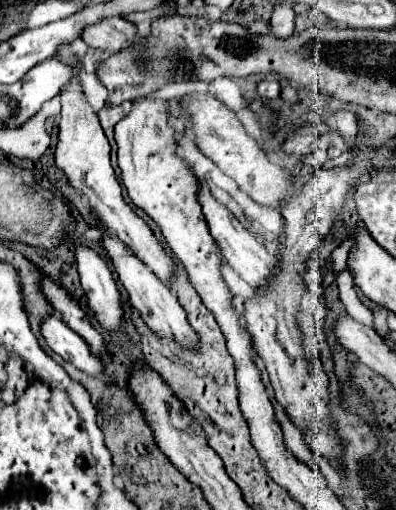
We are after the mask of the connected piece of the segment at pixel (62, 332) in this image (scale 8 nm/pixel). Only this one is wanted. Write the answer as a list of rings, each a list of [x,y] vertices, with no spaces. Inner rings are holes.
[[[48,318],[48,322],[40,326],[40,332],[46,344],[66,362],[74,364],[86,374],[102,376],[102,362],[90,354],[86,342],[78,334],[74,334],[60,318]]]

